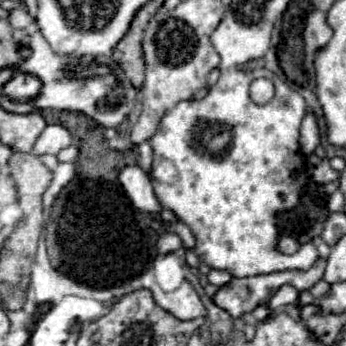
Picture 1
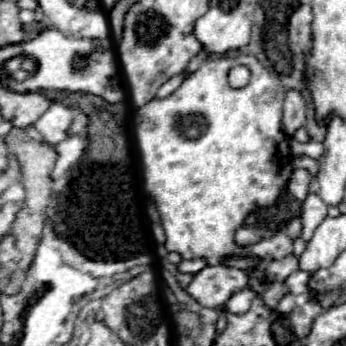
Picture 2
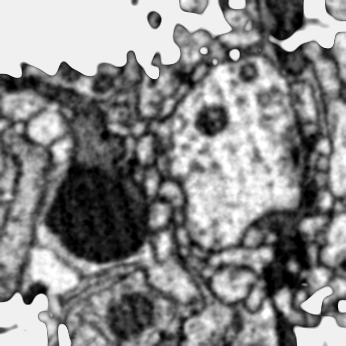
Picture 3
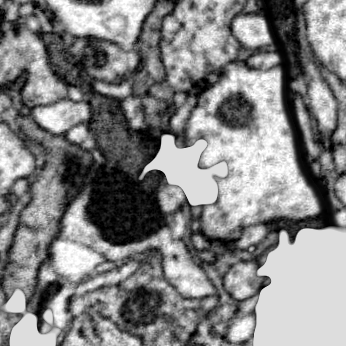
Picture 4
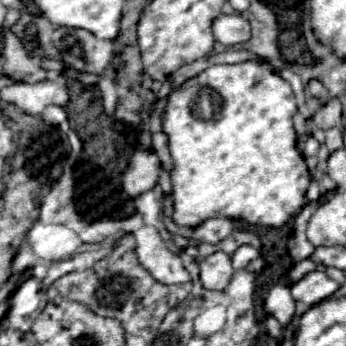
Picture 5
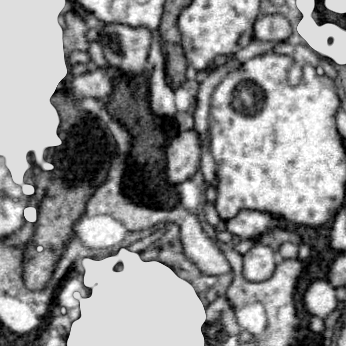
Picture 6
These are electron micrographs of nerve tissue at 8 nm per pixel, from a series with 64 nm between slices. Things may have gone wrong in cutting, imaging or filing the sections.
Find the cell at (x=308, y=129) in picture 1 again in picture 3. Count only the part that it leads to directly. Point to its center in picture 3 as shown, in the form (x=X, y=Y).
(x=304, y=103)

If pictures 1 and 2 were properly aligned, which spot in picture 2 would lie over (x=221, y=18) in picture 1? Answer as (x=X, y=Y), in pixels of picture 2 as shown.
(x=198, y=5)

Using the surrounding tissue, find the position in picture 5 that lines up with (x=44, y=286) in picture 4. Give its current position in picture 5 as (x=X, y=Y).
(x=12, y=270)

